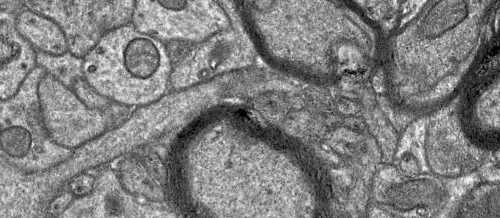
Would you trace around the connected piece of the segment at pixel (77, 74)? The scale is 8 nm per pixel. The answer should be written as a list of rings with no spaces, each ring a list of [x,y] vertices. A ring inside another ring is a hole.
[[[37,50],[36,60],[47,73],[53,75],[68,88],[72,88],[77,79],[83,78],[83,57],[77,57],[69,51],[61,55],[53,55]]]

